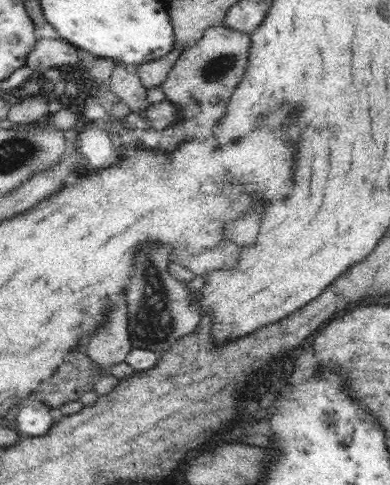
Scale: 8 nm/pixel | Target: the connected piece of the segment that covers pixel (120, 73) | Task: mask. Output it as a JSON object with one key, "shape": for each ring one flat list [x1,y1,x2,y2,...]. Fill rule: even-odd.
{"shape":[[123,64,113,67,108,76,108,87,119,96,119,103,125,104,131,111,143,111,151,105,145,102,146,90,142,87,134,68]]}

